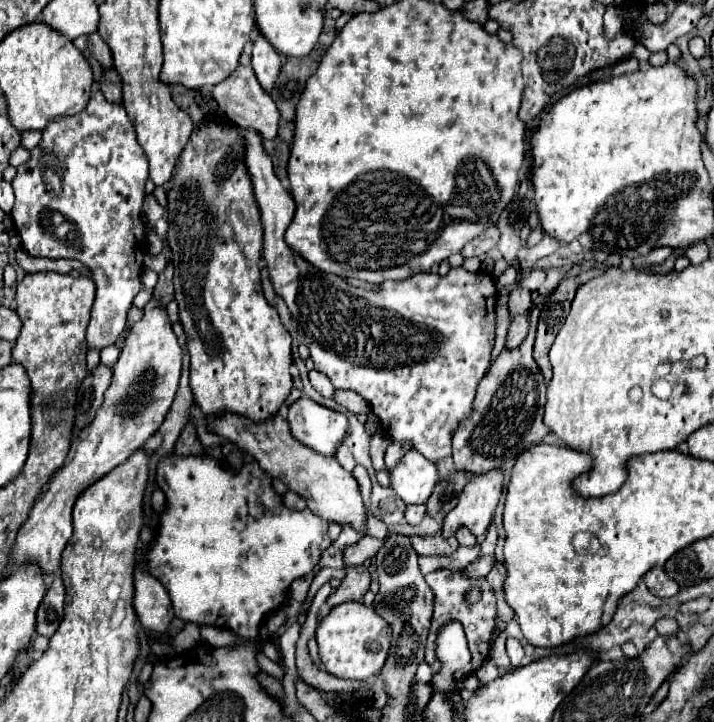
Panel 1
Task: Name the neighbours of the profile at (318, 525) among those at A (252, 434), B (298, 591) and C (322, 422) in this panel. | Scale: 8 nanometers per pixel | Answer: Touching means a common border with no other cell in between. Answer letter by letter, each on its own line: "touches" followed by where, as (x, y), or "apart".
A: touches (316, 514)
B: touches (296, 578)
C: apart

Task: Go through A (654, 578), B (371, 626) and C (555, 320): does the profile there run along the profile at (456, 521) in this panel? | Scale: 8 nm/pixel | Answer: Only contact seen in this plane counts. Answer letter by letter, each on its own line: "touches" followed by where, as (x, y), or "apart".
A: apart
B: apart
C: apart

